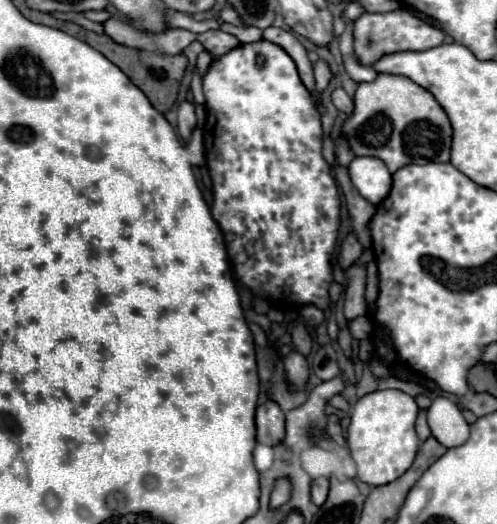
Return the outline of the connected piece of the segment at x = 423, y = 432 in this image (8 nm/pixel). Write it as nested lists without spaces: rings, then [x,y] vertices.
[[[420,410],[420,412],[418,412],[416,432],[418,432],[418,438],[420,438],[420,440],[426,440],[426,438],[430,436],[430,428],[428,428],[428,422],[426,422],[426,410]]]

